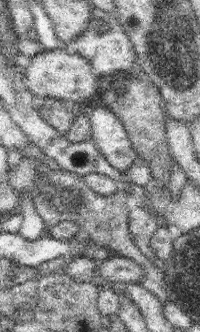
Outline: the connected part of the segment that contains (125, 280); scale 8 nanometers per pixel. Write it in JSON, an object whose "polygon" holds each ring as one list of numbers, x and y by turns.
{"polygon":[[110,255,106,261,96,263,96,273,92,273,92,275,102,277,110,283,128,285,128,283,140,283,142,267,122,255]]}

